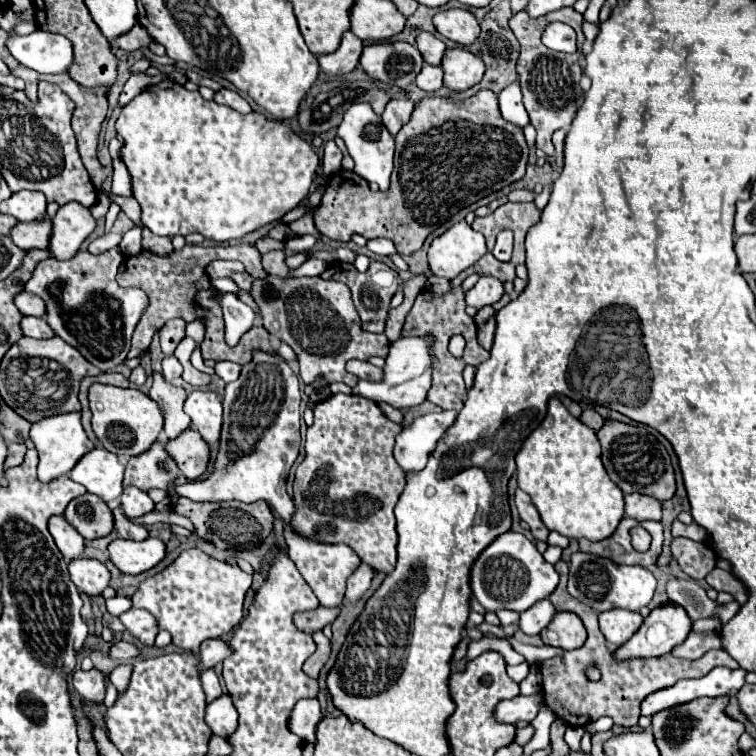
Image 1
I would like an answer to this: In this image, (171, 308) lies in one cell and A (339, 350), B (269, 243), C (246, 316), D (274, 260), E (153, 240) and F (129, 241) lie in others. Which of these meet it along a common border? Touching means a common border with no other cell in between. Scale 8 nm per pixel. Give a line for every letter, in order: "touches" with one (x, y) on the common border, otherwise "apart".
A: touches (266, 329)
B: touches (256, 249)
C: touches (224, 323)
D: touches (262, 265)
E: touches (156, 253)
F: touches (134, 256)

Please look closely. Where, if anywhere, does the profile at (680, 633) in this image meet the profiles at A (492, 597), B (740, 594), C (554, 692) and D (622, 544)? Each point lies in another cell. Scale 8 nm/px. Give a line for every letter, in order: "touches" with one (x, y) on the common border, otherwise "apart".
A: apart
B: apart
C: touches (637, 657)
D: apart

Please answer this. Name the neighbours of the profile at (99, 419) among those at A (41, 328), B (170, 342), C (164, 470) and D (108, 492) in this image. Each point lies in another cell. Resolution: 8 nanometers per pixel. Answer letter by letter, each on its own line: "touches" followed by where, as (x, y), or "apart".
A: apart
B: apart
C: touches (144, 451)
D: touches (111, 452)

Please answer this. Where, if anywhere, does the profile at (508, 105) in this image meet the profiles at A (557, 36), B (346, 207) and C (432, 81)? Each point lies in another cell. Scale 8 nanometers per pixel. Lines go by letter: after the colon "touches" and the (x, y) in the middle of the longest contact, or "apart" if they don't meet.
A: apart
B: touches (502, 115)
C: apart

